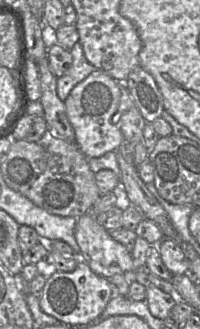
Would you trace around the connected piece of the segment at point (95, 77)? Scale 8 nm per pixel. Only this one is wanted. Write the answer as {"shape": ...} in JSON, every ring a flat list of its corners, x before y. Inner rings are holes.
{"shape":[[94,70,78,83,64,101,67,118,75,132,75,143,87,158,97,158,118,151,124,144,119,127,121,84,109,75]]}

